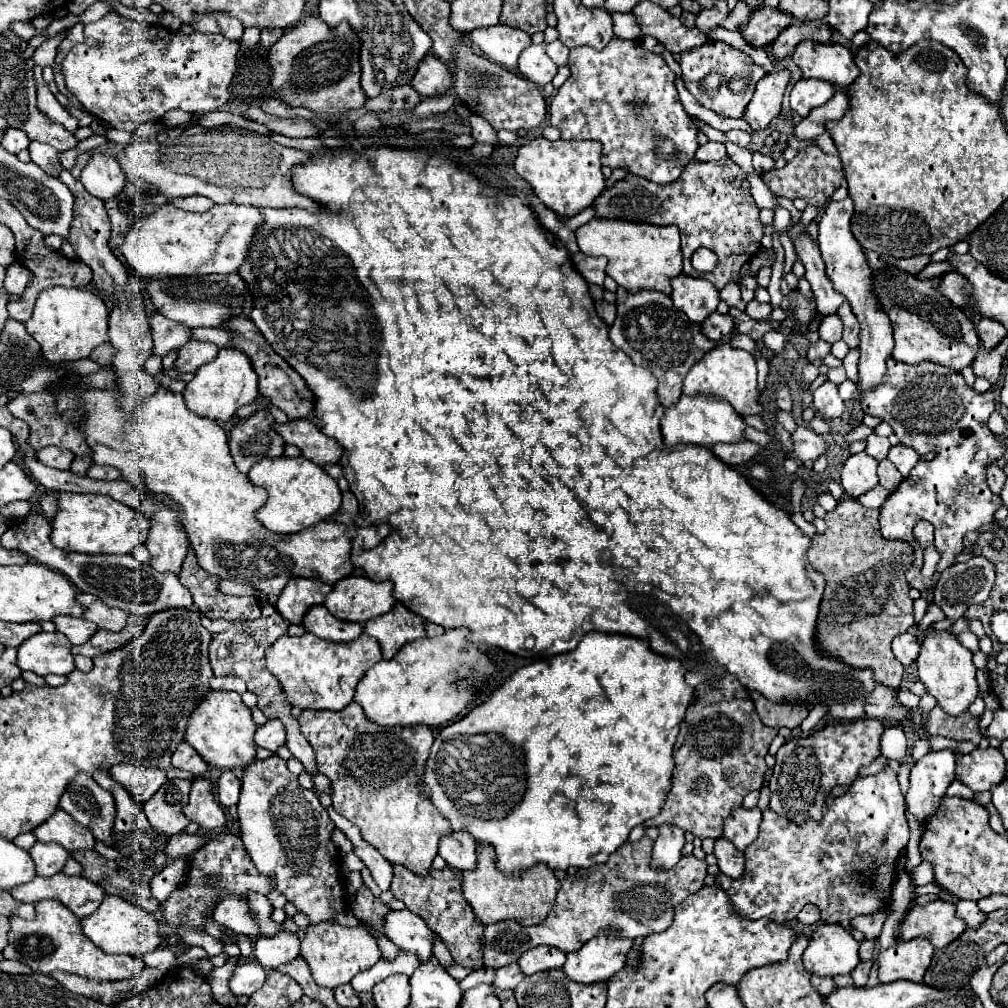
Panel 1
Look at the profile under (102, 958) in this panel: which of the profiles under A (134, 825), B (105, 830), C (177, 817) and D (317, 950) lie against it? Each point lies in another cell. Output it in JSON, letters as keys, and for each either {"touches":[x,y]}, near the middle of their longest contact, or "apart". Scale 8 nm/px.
{"A":"apart","B":"apart","C":"apart","D":"apart"}

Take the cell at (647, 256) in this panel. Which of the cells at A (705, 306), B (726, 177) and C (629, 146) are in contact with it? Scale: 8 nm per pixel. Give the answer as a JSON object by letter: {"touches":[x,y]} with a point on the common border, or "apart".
{"A":{"touches":[670,282]},"B":{"touches":[655,224]},"C":"apart"}

